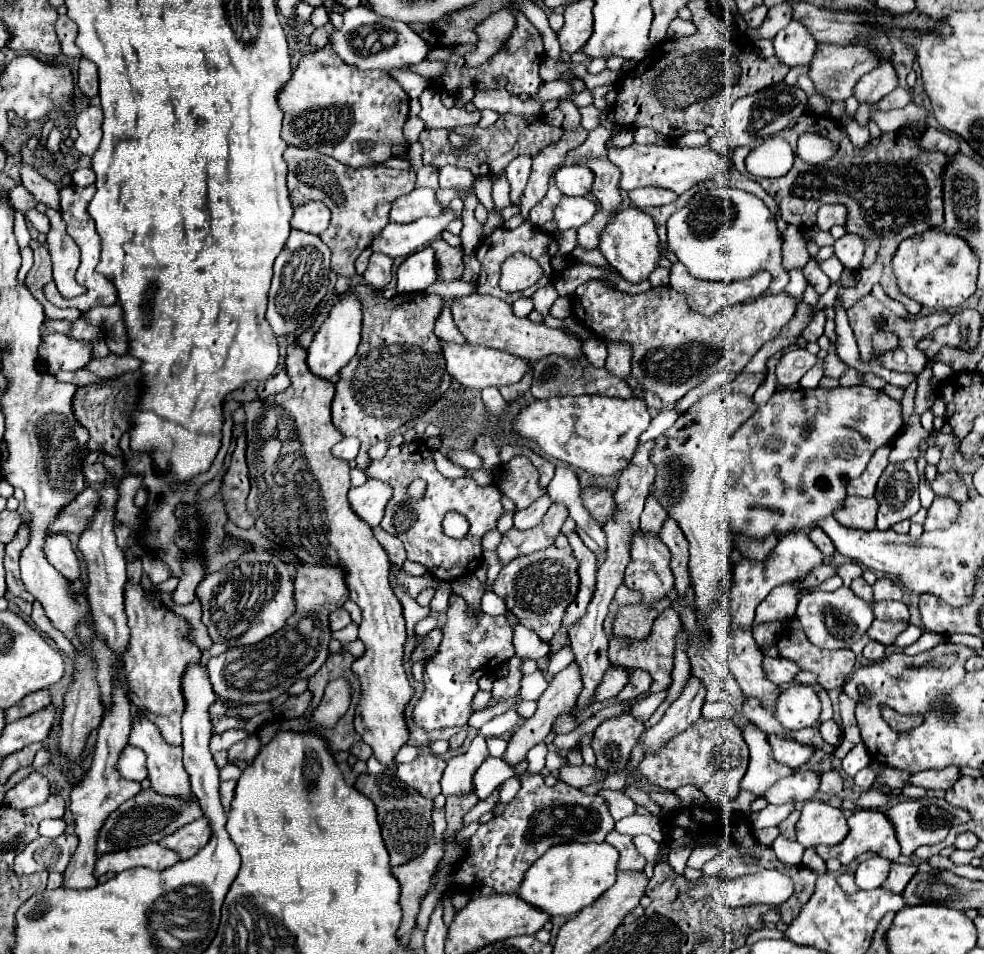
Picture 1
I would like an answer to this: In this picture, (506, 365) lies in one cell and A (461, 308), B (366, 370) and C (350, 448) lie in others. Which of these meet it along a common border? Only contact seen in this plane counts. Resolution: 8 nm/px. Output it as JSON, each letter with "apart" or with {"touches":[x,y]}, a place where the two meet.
{"A":{"touches":[501,350]},"B":{"touches":[444,359]},"C":"apart"}

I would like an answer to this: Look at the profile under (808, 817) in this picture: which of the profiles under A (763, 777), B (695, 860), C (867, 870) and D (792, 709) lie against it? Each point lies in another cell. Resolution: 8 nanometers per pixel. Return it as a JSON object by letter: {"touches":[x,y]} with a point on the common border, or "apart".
{"A":"apart","B":"apart","C":"apart","D":"apart"}

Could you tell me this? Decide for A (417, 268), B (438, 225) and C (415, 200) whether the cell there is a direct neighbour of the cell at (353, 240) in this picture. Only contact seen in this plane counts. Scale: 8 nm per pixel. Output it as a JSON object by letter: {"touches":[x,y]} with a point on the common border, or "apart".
{"A":"apart","B":{"touches":[377,233]},"C":{"touches":[394,200]}}

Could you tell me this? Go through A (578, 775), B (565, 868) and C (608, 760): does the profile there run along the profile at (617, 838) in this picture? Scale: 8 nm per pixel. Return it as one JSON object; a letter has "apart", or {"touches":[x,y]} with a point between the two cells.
{"A":"apart","B":{"touches":[617,852]},"C":"apart"}

